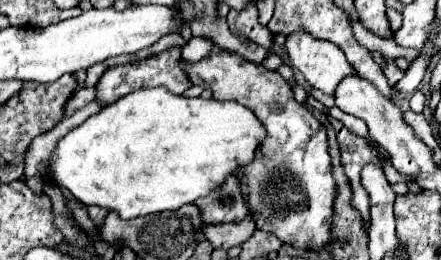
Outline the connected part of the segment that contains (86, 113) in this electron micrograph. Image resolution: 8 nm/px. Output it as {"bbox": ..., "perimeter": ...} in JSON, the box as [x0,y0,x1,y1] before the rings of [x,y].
{"bbox":[24,100,101,178],"perimeter":[[[93,100],[82,109],[76,111],[68,118],[64,118],[60,124],[56,124],[56,128],[52,128],[46,134],[40,134],[32,140],[26,156],[24,156],[24,176],[32,178],[36,174],[40,174],[46,166],[48,166],[48,158],[50,152],[54,150],[56,142],[68,134],[68,130],[82,124],[88,117],[98,113],[101,110],[101,105]]]}

